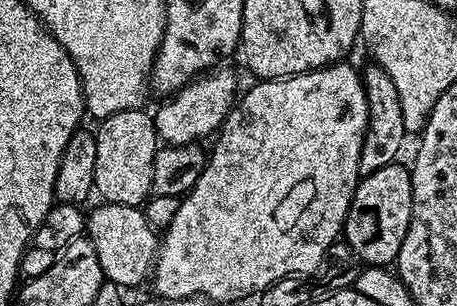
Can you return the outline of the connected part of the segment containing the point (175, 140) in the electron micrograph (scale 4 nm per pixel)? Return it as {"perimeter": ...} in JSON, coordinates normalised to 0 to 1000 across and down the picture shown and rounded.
{"perimeter":[[[464,225],[420,258],[394,297],[359,320],[348,366],[337,366],[339,435],[359,471],[385,480],[407,467],[435,467],[451,441],[468,444],[497,392],[497,373],[519,333],[514,245],[505,232]]]}

